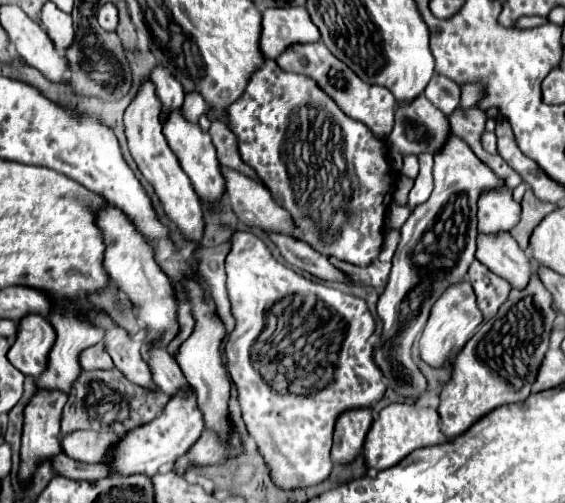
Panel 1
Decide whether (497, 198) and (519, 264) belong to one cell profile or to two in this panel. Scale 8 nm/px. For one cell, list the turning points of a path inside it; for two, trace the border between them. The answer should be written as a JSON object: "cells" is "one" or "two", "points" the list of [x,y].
{"cells":"two","points":[[477,232],[482,232],[487,235],[497,235],[499,234],[499,232],[510,232]]}

